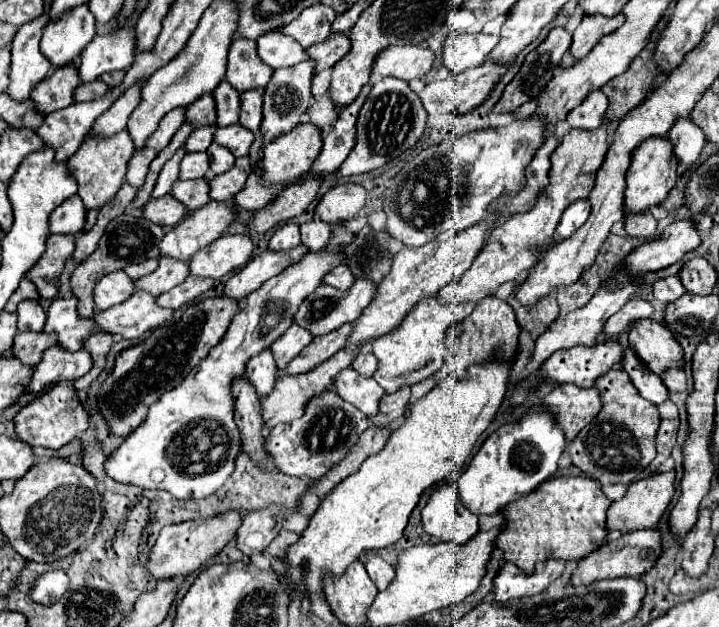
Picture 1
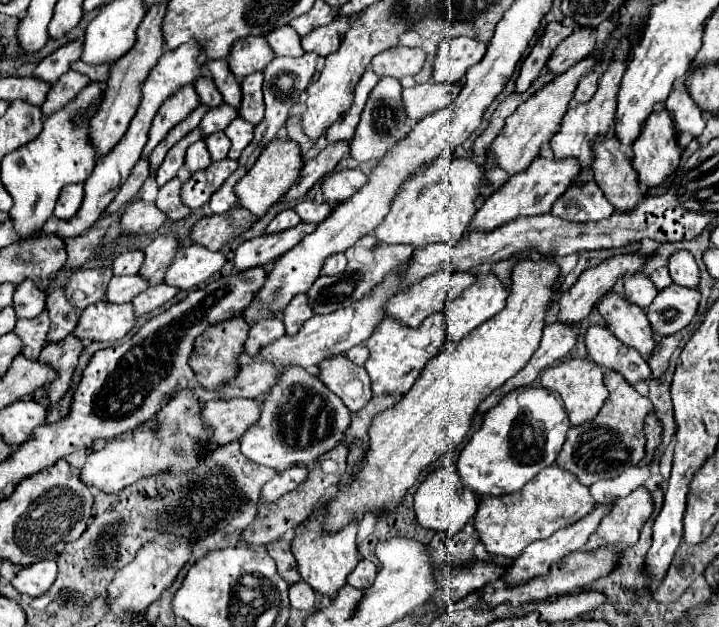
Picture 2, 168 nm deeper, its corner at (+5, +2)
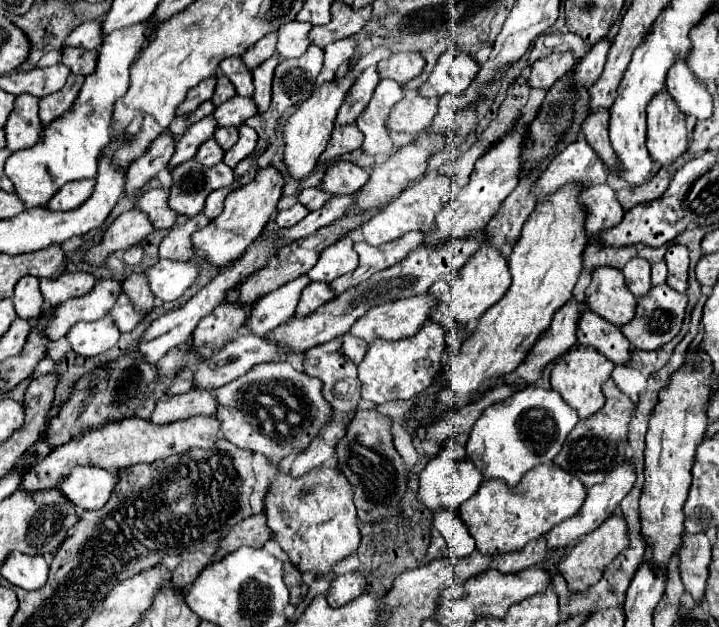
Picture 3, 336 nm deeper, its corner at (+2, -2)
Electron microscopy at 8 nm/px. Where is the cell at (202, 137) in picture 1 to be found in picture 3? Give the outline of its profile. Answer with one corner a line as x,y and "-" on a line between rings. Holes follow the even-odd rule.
233,96
231,100
217,106
213,112
219,126
239,126
247,118
257,114
257,104
253,98
247,96

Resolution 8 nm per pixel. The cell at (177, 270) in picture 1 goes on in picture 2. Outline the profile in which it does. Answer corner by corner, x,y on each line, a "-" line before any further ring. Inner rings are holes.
138,274
136,276
114,276
108,286
106,298
108,302
122,304
122,302
132,302
140,292
146,292
146,290
148,290
148,280
144,280

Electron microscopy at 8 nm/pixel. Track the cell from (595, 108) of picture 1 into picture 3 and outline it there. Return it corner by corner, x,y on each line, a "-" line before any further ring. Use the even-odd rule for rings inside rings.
601,38
587,52
587,56
581,60
581,64
577,68
577,84
579,86
591,86
601,76
609,48
611,48
611,42
607,38

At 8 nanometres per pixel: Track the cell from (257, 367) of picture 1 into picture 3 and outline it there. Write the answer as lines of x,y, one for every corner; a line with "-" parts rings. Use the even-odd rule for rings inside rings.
299,276
281,288
273,290
271,294
263,296
259,304
255,304
255,312
251,312
247,320
247,332
265,336
279,324
287,322
295,314
295,306
303,288
309,284
309,276

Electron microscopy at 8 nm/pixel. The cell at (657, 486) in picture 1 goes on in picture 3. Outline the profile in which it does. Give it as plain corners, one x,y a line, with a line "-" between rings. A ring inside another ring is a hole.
613,514
613,516
609,516
595,532
587,534
581,542
577,542
577,544
571,548
569,556
557,564
557,570
559,570
561,576
565,578
567,588
569,588
571,592
583,592
583,590
587,590
589,586
593,586
593,584
597,584
597,582
601,580
605,566
611,564
611,562
617,558
617,554
619,554
627,544
629,544
627,524
625,524
623,516

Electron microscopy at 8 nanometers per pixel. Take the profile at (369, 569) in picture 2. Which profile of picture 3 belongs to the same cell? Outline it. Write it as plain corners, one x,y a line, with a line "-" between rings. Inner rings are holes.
361,572
343,574
331,582
331,588
327,592
327,602
329,602
329,606
339,608
339,606
355,600
357,596
361,596
363,590
365,590
365,578

